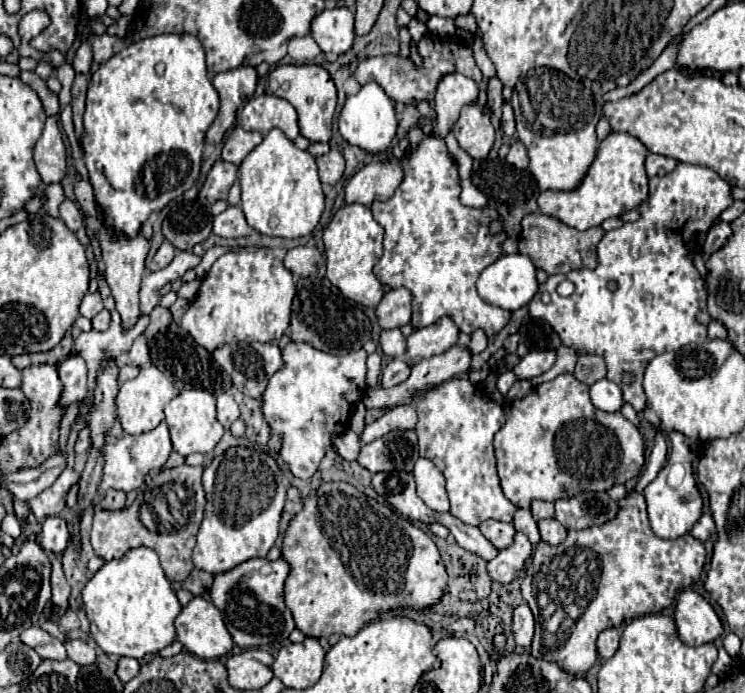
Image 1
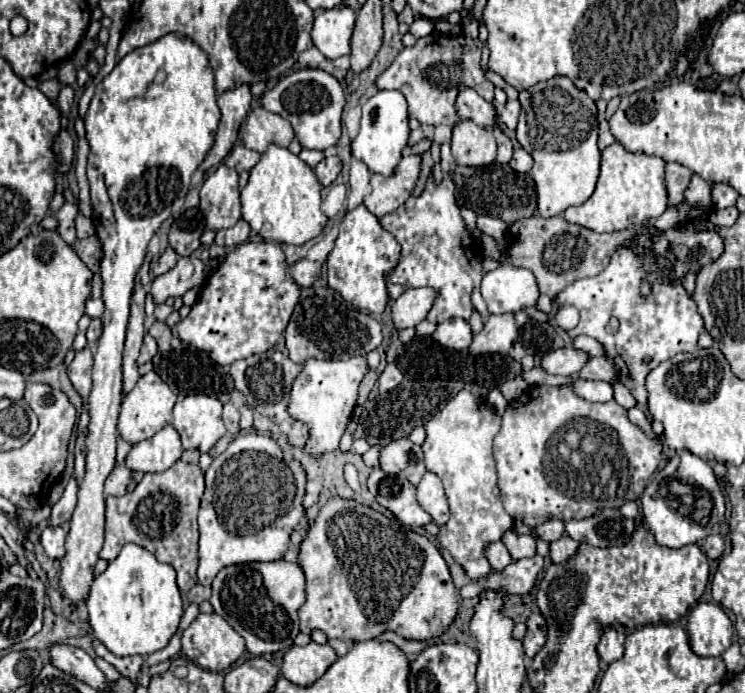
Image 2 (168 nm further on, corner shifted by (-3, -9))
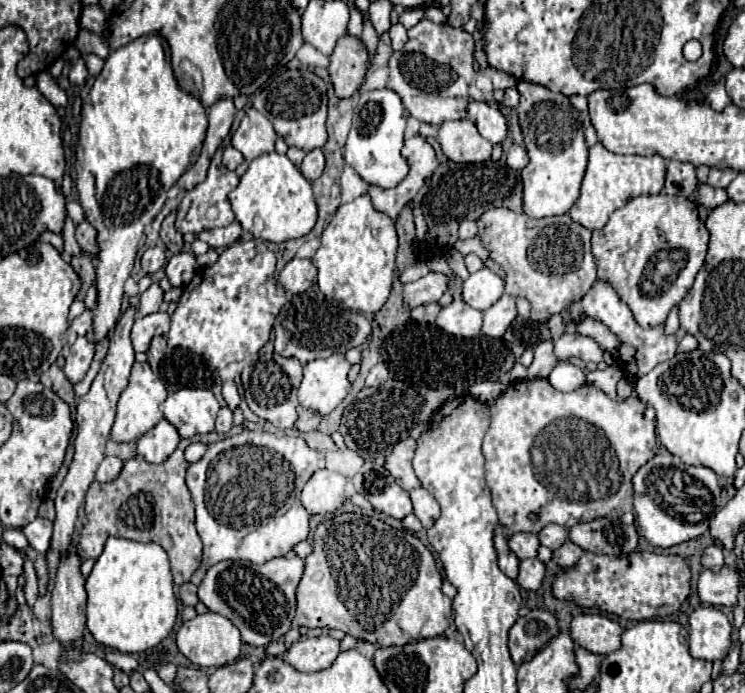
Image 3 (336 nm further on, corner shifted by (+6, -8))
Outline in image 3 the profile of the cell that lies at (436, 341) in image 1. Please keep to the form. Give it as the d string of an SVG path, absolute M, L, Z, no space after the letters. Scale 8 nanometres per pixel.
M457 299L449 307L443 307L437 315L437 327L455 337L477 337L481 331L483 313Z

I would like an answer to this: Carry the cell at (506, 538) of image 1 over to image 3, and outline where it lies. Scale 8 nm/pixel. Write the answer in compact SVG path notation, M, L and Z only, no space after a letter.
M515 533L515 535L509 537L509 549L519 559L535 557L537 555L537 547L539 547L539 539L537 539L535 533Z

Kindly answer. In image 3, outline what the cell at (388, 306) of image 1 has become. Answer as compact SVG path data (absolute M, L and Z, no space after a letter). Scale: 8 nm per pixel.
M431 271L425 277L421 277L419 281L403 285L403 305L407 311L411 311L419 305L439 301L439 297L445 293L445 289L447 289L447 277Z

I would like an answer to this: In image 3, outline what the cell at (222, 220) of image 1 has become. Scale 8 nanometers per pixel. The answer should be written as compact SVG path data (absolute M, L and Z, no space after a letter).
M233 221L227 227L205 230L198 235L201 241L207 243L209 247L213 247L213 249L227 247L227 245L235 243L239 237L241 237L241 225L239 225L239 221Z

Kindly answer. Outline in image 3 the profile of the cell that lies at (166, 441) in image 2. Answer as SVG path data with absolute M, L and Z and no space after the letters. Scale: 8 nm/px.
M161 419L151 431L147 431L143 437L139 437L137 457L145 459L153 465L159 465L177 449L179 439L181 437L177 435L177 429L169 421Z

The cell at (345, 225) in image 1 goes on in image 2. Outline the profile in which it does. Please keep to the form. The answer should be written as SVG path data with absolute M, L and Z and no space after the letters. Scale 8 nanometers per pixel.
M360 204L354 210L348 210L342 218L340 234L326 260L328 286L356 308L382 314L388 304L386 274L398 266L398 260L400 244L396 238L380 226L378 218L364 204Z

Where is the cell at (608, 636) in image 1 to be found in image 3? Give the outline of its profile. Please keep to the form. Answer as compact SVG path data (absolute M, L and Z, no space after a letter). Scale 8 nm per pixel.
M577 615L571 621L575 643L595 655L609 655L621 647L621 625L601 615Z

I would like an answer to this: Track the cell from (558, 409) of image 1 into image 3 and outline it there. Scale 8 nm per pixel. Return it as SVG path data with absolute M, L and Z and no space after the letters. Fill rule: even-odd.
M525 379L525 381L515 381L513 385L509 385L507 391L501 393L501 395L491 403L491 427L489 427L487 435L485 435L485 479L487 479L487 487L491 489L493 505L495 505L497 513L499 513L499 521L501 521L501 525L503 525L505 537L511 537L513 533L519 533L519 531L539 533L539 531L541 531L545 525L549 525L549 523L557 523L557 525L569 529L569 527L573 527L573 525L577 525L577 523L581 523L581 521L599 519L599 517L619 517L619 515L631 511L631 509L633 509L633 481L631 481L631 479L633 479L635 471L637 471L639 467L643 467L643 465L655 455L655 443L657 443L657 439L655 439L655 427L643 419L643 411L645 411L645 407L643 407L643 403L641 403L635 395L631 395L629 399L617 403L617 401L609 399L603 391L595 389L593 385L585 385L585 387L577 389L577 391L573 391L573 393L561 393L561 391L553 389L547 379L533 379L533 381ZM595 431L597 431L597 441L595 441ZM589 435L593 435L593 441L591 441ZM553 453L555 453L555 455L553 455ZM559 453L567 453L567 455L571 453L573 457L561 457ZM553 457L557 457L557 463L555 463L555 467L559 469L557 481L553 481L555 475L549 475L549 463L551 463ZM559 457L561 457L561 461L559 461ZM563 459L565 459L565 461L563 461ZM567 459L569 459L569 463L567 463ZM571 459L573 459L575 463L571 463ZM563 467L565 467L565 469L563 469ZM559 479L561 479L561 481L559 481ZM531 513L537 515L535 521L529 517Z

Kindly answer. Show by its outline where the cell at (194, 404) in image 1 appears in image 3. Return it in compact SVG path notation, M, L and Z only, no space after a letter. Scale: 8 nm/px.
M181 389L169 393L169 397L161 403L163 417L175 425L183 439L195 435L207 435L215 429L215 417L219 411L219 403L211 391L205 389Z

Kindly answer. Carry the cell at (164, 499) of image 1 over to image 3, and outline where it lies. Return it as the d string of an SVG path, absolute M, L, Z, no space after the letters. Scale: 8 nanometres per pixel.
M175 449L171 457L161 465L145 463L145 459L129 459L123 465L121 475L111 483L91 483L81 529L75 535L77 551L83 559L97 559L105 547L107 537L121 537L139 543L161 545L173 569L175 585L189 583L191 575L201 563L201 539L195 529L193 501L185 485L185 473L189 469L181 449Z

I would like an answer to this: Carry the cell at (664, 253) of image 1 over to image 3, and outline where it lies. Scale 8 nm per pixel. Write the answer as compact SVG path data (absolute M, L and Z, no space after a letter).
M595 281L593 287L579 301L573 301L567 307L567 313L569 313L569 319L571 319L573 325L577 325L583 317L591 317L591 319L603 323L605 327L609 327L609 331L621 343L617 363L625 373L629 373L631 381L647 375L657 363L663 363L665 359L671 359L677 351L677 335L665 335L665 325L657 325L653 329L643 329L635 321L631 309L623 303L623 299L617 295L617 291L607 281Z

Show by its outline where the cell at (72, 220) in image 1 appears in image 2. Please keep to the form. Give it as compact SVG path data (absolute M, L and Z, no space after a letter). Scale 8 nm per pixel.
M78 214L78 218L76 218L76 232L78 232L78 238L80 238L80 240L92 236L92 234L94 234L94 224L92 224L92 220L86 218L86 216L82 216L82 214Z

